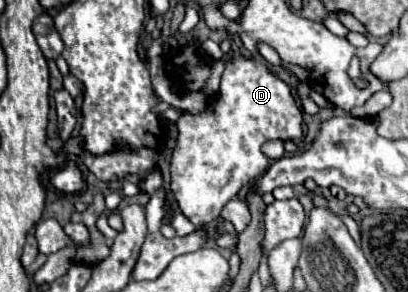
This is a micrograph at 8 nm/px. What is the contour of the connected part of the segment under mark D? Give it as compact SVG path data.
M232 58L222 74L218 98L214 98L200 114L182 114L178 124L178 142L172 154L170 188L178 200L182 214L192 224L210 224L214 222L224 204L230 198L236 198L242 186L252 180L260 180L266 168L270 166L270 158L262 152L262 144L268 140L296 140L302 138L302 112L294 102L290 86L280 80L262 60L258 58Z

